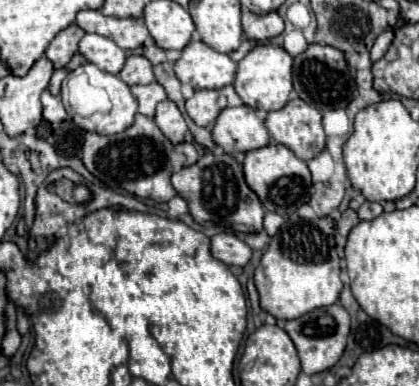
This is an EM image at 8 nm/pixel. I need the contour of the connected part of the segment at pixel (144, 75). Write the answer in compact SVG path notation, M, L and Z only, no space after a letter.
M131 55L127 57L119 73L119 79L123 79L131 87L131 85L147 85L155 81L155 75L153 75L151 63L143 55Z

